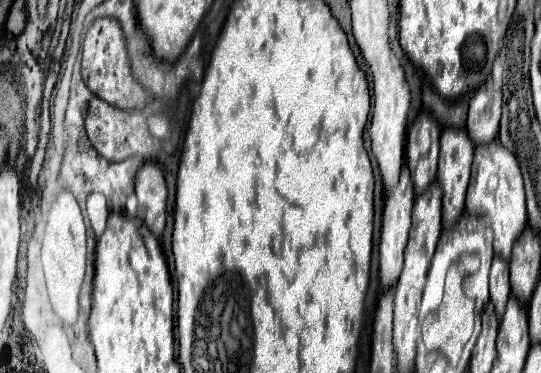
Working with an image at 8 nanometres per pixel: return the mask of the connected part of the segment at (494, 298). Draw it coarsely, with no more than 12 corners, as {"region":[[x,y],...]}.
{"region":[[493,256],[489,290],[501,318],[509,286],[509,262]]}

